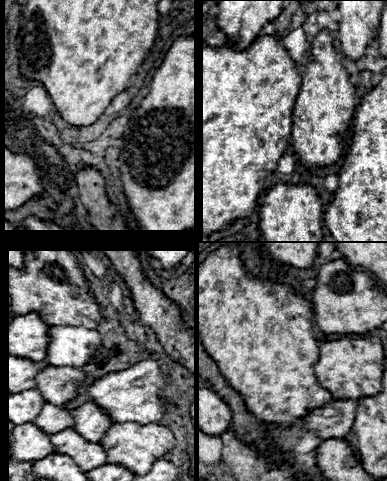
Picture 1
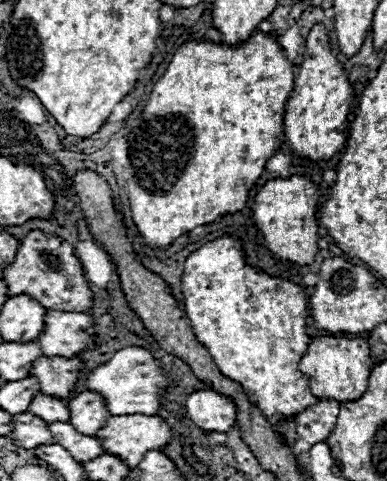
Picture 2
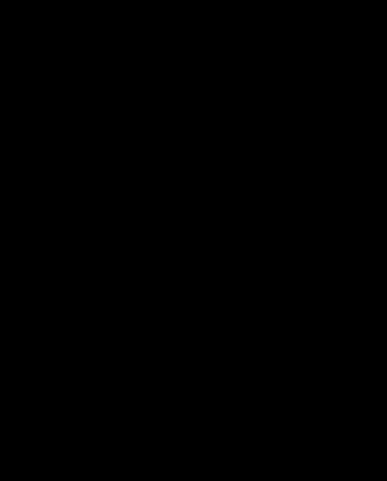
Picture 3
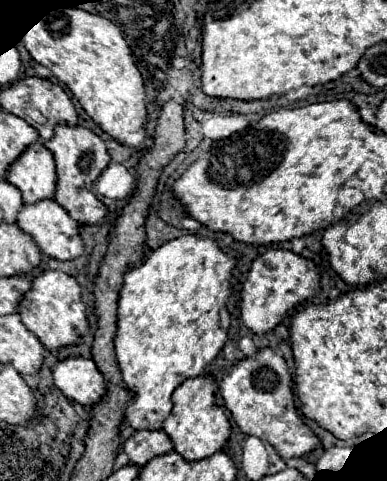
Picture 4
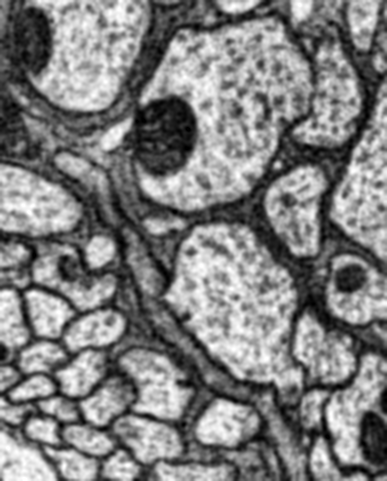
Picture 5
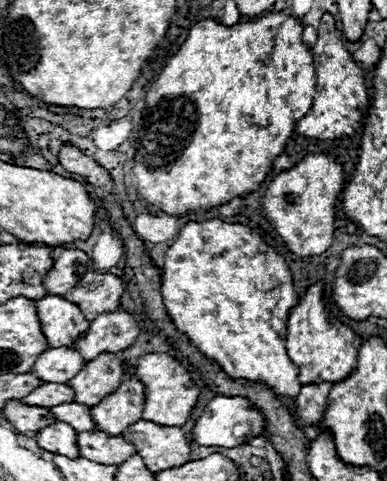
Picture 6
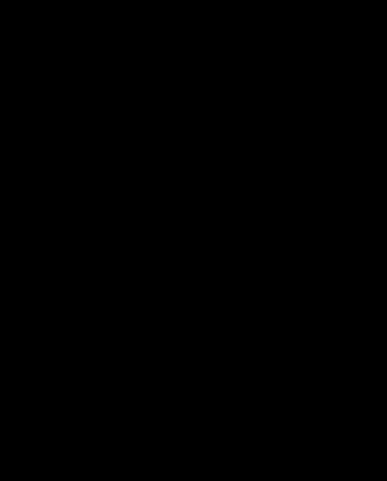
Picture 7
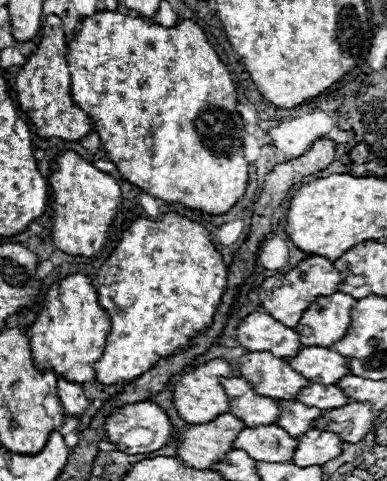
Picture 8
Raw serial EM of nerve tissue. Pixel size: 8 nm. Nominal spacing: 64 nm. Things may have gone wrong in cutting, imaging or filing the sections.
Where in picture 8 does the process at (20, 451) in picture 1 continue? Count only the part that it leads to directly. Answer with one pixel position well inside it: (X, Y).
(317, 447)

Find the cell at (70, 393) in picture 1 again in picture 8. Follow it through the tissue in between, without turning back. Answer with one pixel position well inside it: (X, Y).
(278, 380)

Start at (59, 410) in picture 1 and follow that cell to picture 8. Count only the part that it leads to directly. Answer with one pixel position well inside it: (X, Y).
(296, 420)

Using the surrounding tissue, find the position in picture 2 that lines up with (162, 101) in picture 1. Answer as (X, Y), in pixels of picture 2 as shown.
(163, 111)

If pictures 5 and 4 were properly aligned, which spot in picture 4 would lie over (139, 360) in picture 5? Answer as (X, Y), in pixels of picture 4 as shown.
(66, 294)

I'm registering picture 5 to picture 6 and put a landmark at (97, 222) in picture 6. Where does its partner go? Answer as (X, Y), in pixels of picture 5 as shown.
(92, 218)

